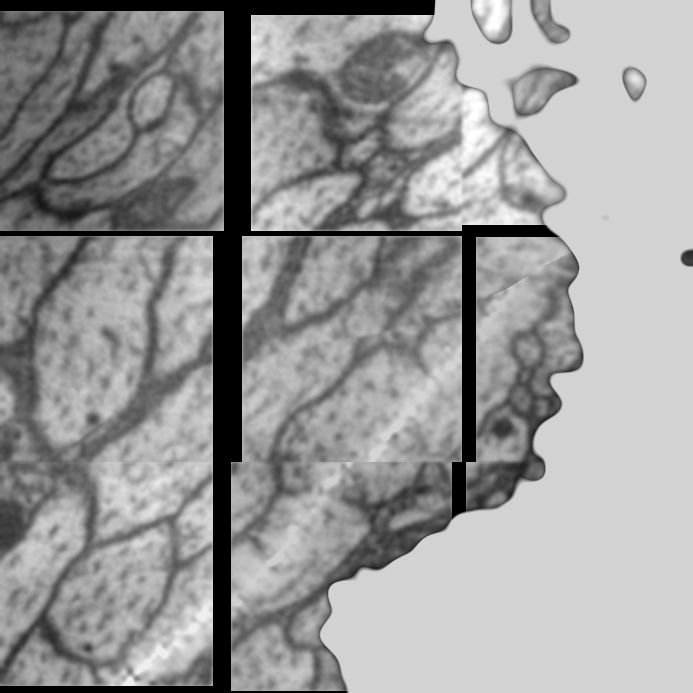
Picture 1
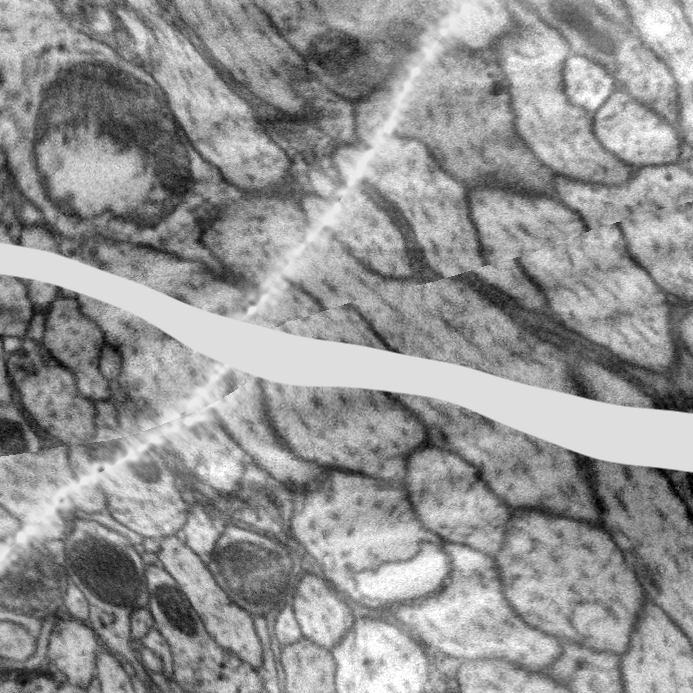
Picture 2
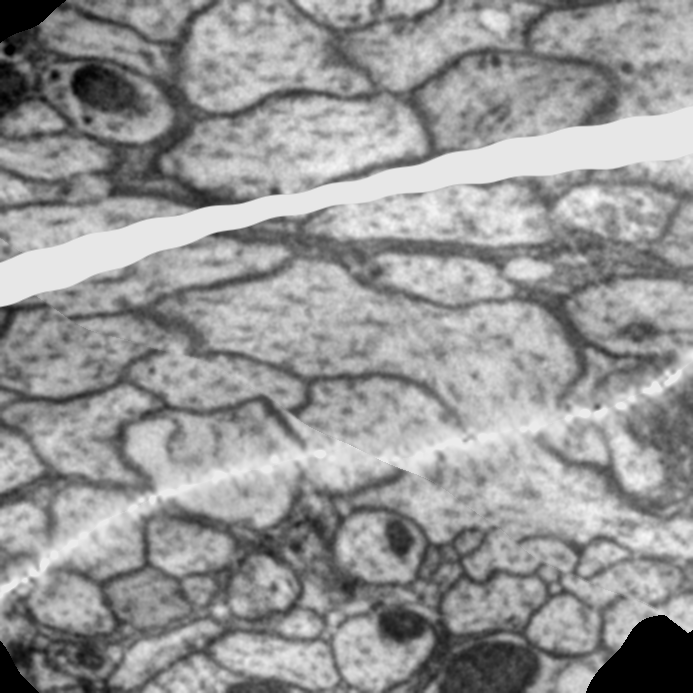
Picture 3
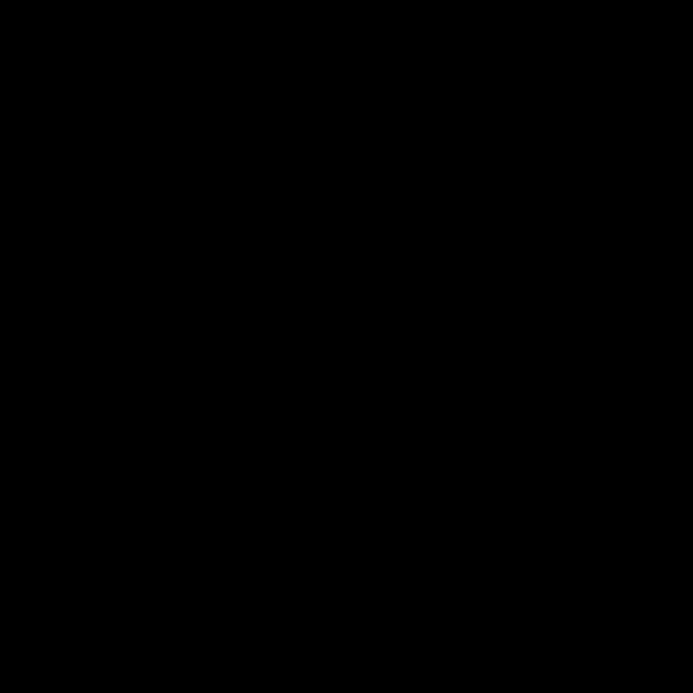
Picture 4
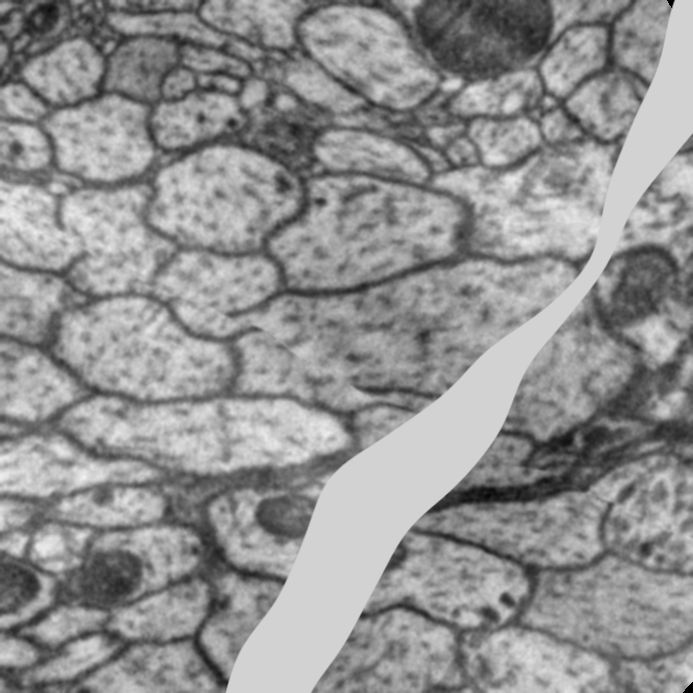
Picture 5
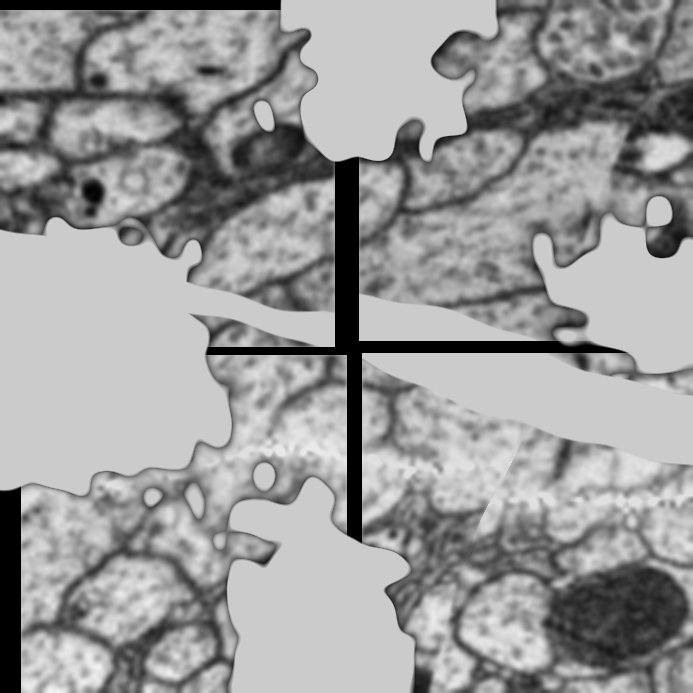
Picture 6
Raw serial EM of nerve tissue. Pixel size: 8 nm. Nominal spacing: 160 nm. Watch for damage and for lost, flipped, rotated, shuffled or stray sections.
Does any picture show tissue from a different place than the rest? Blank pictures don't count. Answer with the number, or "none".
none

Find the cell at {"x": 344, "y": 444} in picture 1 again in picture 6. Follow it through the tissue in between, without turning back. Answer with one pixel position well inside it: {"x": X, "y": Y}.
{"x": 483, "y": 426}

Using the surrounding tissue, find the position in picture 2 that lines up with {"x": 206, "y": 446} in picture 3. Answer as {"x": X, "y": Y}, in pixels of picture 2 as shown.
{"x": 377, "y": 533}

